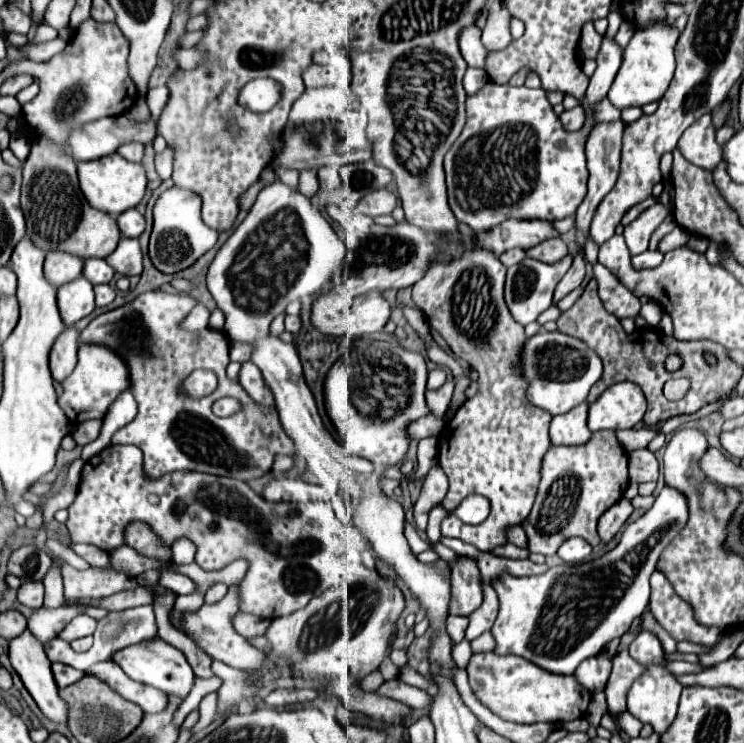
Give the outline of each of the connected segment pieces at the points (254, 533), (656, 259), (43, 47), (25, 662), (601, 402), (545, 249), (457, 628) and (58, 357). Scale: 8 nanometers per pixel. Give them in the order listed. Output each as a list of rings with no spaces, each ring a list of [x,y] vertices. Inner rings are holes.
[[[109,445],[95,457],[91,457],[83,471],[75,501],[69,505],[67,531],[73,543],[91,543],[103,551],[111,551],[123,545],[123,531],[131,521],[145,521],[157,531],[165,545],[171,545],[179,537],[187,537],[197,545],[197,565],[205,571],[217,571],[235,559],[247,559],[249,571],[241,581],[241,611],[253,613],[263,619],[275,619],[289,615],[311,597],[321,595],[329,587],[345,583],[347,561],[359,561],[365,547],[357,545],[347,535],[345,525],[337,519],[331,503],[269,503],[261,499],[245,481],[231,477],[217,477],[197,471],[173,471],[159,479],[149,479],[143,471],[143,453],[135,445]]]
[[[645,251],[639,255],[633,255],[633,267],[635,269],[651,269],[661,265],[663,261],[663,253],[661,251]]]
[[[55,39],[55,41],[49,41],[49,43],[39,43],[39,47],[37,45],[23,45],[23,47],[17,47],[17,49],[23,51],[25,57],[31,59],[31,61],[49,61],[53,55],[57,55],[61,51],[61,47],[65,47],[65,41]]]
[[[25,629],[19,637],[9,641],[9,661],[11,661],[11,667],[17,671],[17,675],[21,677],[21,681],[31,697],[35,699],[35,703],[39,705],[39,709],[43,711],[43,715],[51,721],[67,723],[67,703],[59,697],[55,679],[51,675],[51,663],[49,663],[47,655],[43,653],[43,645],[37,641],[37,637],[31,631]]]
[[[615,383],[607,387],[597,401],[589,403],[587,425],[591,431],[631,429],[643,419],[645,409],[647,401],[637,383]]]
[[[555,237],[555,239],[547,239],[535,247],[531,247],[527,251],[527,257],[531,259],[541,259],[543,263],[557,263],[559,259],[563,259],[567,255],[567,245]]]
[[[447,617],[445,627],[447,627],[447,633],[449,633],[449,637],[451,637],[453,643],[463,641],[467,625],[469,625],[469,619],[467,617]]]
[[[67,327],[61,337],[57,337],[51,349],[51,375],[57,383],[61,383],[77,363],[77,347],[79,347],[79,333],[73,327]]]

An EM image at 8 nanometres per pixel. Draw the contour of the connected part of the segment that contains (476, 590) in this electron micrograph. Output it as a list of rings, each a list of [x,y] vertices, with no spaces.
[[[461,557],[451,567],[451,603],[449,615],[471,615],[483,601],[481,579],[477,571],[477,563],[469,557]]]

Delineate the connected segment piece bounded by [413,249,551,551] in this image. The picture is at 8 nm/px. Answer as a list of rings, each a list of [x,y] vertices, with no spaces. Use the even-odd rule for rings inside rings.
[[[475,249],[465,253],[461,259],[455,259],[453,263],[433,265],[427,271],[425,279],[413,285],[413,303],[423,311],[429,325],[439,331],[439,335],[447,341],[447,345],[459,359],[463,359],[469,367],[473,367],[479,373],[477,395],[467,399],[453,415],[453,419],[449,419],[447,425],[443,427],[441,433],[443,439],[439,439],[439,465],[449,477],[449,491],[441,503],[443,509],[447,511],[447,517],[441,521],[441,533],[443,537],[463,539],[465,543],[471,543],[481,551],[493,551],[495,547],[505,545],[507,529],[523,523],[523,519],[529,515],[537,493],[541,459],[545,451],[551,447],[549,441],[551,415],[527,399],[529,381],[521,373],[521,349],[527,337],[523,325],[519,325],[511,317],[505,305],[503,299],[505,275],[507,267],[499,261],[497,255],[493,255],[491,251]],[[471,493],[483,495],[491,501],[491,513],[479,525],[467,525],[453,515],[459,503]]]

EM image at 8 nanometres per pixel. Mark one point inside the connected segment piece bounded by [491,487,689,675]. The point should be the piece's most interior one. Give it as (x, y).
(557, 620)

